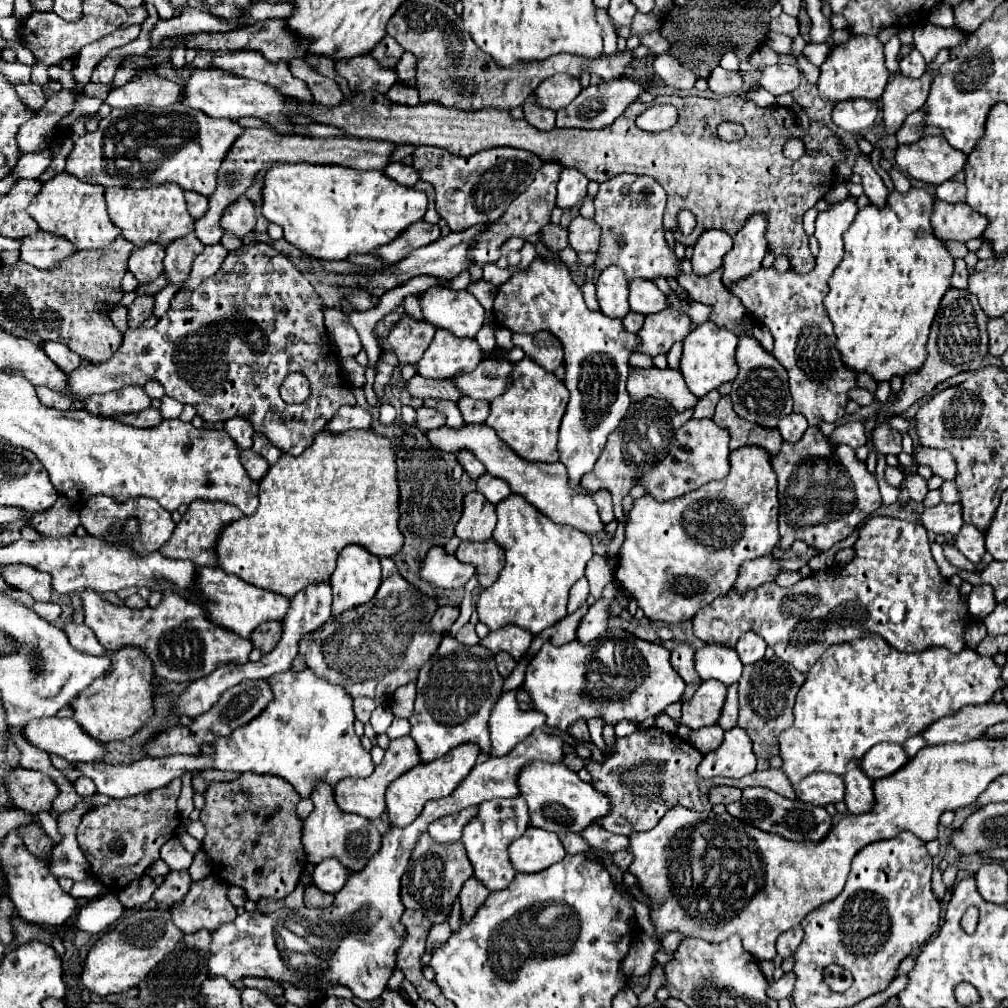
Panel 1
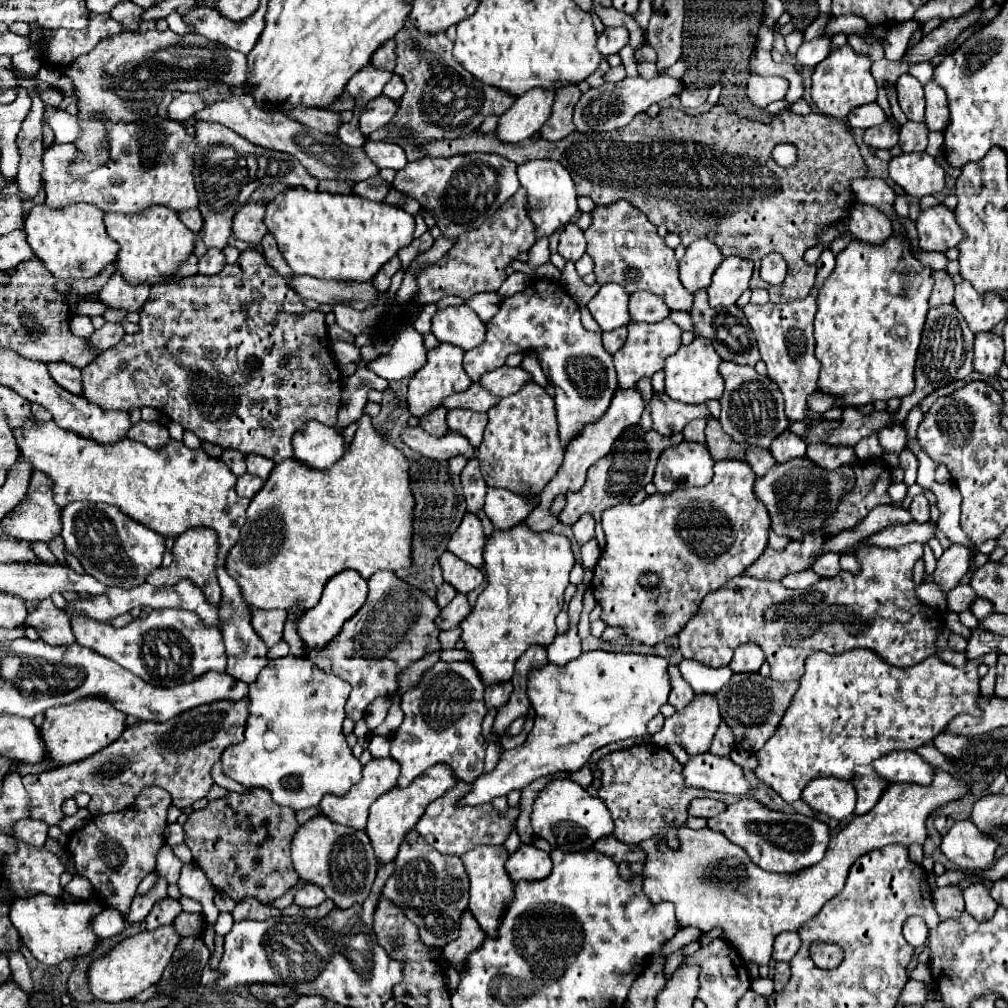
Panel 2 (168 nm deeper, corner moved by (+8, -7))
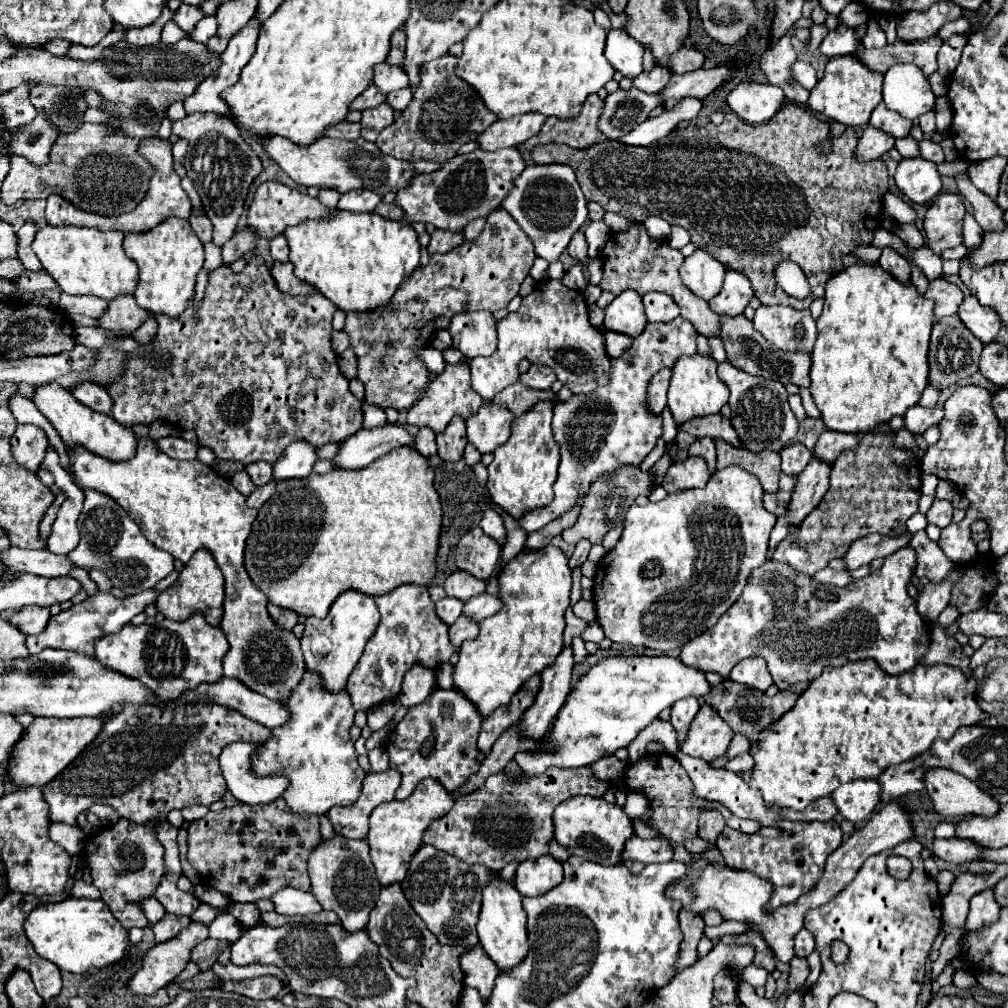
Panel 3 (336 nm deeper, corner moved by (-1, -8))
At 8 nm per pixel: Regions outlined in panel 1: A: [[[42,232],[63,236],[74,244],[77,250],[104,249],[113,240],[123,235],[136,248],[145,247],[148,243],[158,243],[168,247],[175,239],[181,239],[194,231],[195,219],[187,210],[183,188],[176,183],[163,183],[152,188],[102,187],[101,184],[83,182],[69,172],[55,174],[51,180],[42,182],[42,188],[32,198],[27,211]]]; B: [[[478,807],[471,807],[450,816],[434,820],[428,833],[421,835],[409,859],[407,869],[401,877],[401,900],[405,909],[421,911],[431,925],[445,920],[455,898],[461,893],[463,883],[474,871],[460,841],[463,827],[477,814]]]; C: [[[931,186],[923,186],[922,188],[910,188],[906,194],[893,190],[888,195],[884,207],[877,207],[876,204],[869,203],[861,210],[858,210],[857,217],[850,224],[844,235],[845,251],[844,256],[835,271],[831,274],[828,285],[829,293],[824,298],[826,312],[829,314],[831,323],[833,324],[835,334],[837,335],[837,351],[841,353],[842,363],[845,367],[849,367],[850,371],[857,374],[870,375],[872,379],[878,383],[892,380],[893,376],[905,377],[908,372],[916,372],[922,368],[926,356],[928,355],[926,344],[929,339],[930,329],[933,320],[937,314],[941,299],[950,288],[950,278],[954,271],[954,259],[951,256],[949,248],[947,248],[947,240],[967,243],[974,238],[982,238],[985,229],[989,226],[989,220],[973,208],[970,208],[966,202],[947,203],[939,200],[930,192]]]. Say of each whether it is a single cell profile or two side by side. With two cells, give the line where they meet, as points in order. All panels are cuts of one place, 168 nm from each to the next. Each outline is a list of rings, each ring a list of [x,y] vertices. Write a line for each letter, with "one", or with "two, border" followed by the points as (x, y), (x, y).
A: two, border (105, 187), (103, 196), (107, 215), (119, 228), (121, 234)
B: two, border (428, 832), (438, 843), (459, 841)
C: two, border (937, 199), (933, 205), (930, 224), (933, 232), (945, 241)

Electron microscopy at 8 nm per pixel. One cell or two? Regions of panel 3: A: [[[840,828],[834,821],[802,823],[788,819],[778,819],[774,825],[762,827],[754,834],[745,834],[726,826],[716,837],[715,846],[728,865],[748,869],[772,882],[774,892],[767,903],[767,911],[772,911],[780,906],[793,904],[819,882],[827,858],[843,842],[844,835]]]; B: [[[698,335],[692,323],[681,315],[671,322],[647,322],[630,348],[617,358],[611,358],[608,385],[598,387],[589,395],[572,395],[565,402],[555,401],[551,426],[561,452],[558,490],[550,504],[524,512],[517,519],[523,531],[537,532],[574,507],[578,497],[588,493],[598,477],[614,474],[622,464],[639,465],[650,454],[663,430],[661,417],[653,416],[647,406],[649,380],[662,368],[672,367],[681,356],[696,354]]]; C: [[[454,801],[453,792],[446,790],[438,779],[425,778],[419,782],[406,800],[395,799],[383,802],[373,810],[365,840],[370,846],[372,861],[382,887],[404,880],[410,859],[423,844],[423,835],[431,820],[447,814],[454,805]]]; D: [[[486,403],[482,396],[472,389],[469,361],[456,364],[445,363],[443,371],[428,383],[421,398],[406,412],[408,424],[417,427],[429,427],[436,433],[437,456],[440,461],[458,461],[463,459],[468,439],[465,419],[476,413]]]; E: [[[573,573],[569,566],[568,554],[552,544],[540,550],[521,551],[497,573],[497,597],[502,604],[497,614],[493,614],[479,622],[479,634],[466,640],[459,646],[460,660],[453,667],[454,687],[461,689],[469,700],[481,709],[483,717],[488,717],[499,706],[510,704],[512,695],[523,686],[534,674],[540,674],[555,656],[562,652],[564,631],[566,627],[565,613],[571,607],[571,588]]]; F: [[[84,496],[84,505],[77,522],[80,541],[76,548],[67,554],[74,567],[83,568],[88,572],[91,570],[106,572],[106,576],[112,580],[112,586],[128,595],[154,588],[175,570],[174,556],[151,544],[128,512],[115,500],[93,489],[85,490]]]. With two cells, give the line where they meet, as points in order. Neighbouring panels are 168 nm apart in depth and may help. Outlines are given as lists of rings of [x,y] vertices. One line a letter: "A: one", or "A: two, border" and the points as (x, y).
A: one
B: one
C: one
D: two, border (464, 419), (459, 415), (455, 415), (441, 431), (436, 433)
E: one
F: one

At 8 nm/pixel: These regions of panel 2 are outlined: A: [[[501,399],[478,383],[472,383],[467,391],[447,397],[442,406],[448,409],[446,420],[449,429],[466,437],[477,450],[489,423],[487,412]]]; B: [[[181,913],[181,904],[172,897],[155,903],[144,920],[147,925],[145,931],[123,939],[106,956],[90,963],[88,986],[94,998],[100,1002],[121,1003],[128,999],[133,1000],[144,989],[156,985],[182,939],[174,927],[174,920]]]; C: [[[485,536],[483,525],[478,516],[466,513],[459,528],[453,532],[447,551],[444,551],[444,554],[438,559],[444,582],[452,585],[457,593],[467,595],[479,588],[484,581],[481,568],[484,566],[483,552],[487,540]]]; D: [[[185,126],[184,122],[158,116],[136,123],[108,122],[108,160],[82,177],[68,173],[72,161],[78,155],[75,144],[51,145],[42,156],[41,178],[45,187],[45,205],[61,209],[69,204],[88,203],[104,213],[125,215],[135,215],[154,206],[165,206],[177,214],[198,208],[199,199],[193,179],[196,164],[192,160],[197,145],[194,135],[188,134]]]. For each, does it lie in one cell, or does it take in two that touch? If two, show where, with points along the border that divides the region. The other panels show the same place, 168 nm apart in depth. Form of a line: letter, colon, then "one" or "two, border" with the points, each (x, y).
A: two, border (448, 410), (460, 407), (486, 412)
B: two, border (173, 924), (166, 924), (155, 929), (146, 930)
C: two, border (447, 550), (464, 560), (480, 569)
D: one

